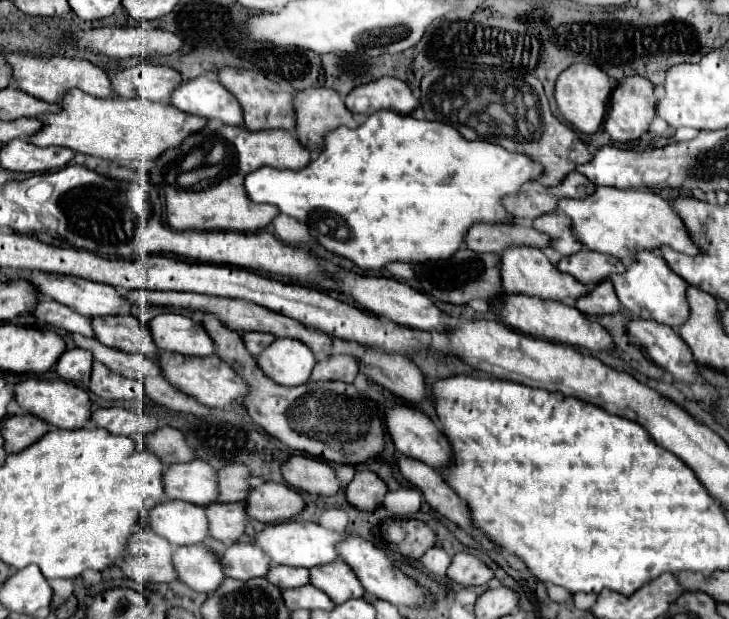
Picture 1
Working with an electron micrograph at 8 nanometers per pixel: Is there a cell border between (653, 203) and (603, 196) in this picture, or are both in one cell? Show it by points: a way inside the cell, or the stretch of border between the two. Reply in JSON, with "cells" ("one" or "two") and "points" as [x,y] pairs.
{"cells":"one","points":[[628,200]]}

